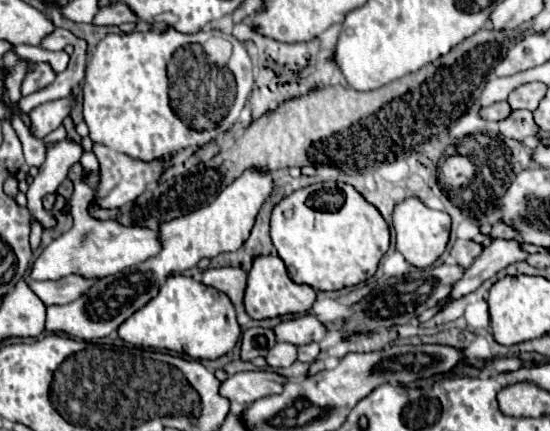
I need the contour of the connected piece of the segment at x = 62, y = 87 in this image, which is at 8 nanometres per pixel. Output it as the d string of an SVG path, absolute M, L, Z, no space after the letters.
M76 40L74 52L70 54L68 68L56 76L56 80L46 86L44 90L30 94L28 98L20 98L20 112L30 112L42 102L58 100L64 96L72 94L72 88L80 86L82 80L86 78L86 66L88 66L88 42L86 40Z

